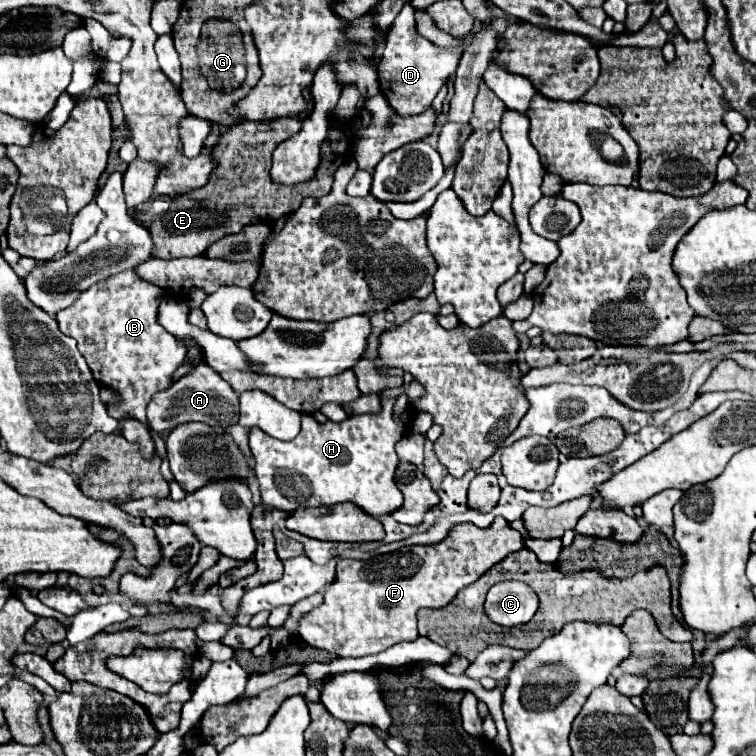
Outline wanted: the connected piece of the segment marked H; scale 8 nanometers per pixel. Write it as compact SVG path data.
M394 399L382 401L382 411L378 415L350 415L346 421L340 423L318 423L314 415L302 415L302 431L292 441L270 439L270 435L258 431L258 427L252 427L250 449L256 459L254 471L260 483L262 505L292 513L298 507L320 507L352 501L372 517L380 517L382 513L392 513L394 509L398 509L402 505L402 493L394 483L394 471L398 467L398 455L394 447L406 433L410 433L414 411L412 407L408 407L404 417L394 421L392 407Z

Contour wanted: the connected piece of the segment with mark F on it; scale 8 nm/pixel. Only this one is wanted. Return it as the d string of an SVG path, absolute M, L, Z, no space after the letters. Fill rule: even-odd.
M496 517L486 529L458 523L440 543L412 545L406 553L392 551L368 561L338 559L336 579L324 591L324 603L300 619L298 634L308 645L338 657L372 655L396 643L414 641L418 609L448 605L462 587L522 547L522 535L504 517Z

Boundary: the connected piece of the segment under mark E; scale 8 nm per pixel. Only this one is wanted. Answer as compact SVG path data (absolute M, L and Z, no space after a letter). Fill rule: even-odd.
M244 121L232 129L228 129L222 139L210 149L214 161L226 167L226 175L232 179L218 177L220 173L212 173L206 187L188 191L186 195L178 195L178 199L148 199L142 203L144 207L136 209L134 219L140 221L154 239L154 257L160 259L174 259L174 257L194 257L202 255L206 247L224 235L238 233L244 225L250 223L264 223L268 219L278 219L282 215L294 213L306 197L320 197L326 195L334 181L334 171L342 161L346 161L352 153L336 155L334 165L318 167L316 177L300 183L296 187L276 185L270 179L270 165L272 165L272 151L274 147L294 135L300 125L256 125Z

